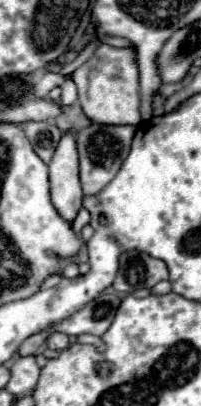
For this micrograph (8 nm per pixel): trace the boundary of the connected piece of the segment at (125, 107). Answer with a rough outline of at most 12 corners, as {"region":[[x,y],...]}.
{"region":[[101,45],[71,75],[43,73],[35,97],[71,77],[91,123],[141,123],[133,49]]}

